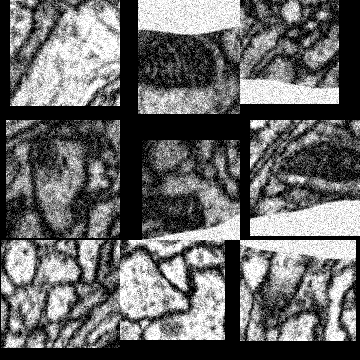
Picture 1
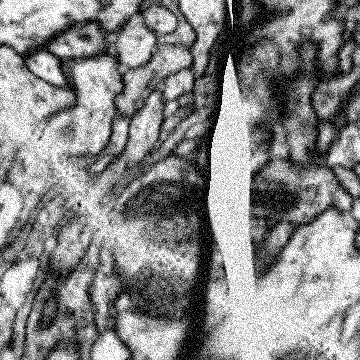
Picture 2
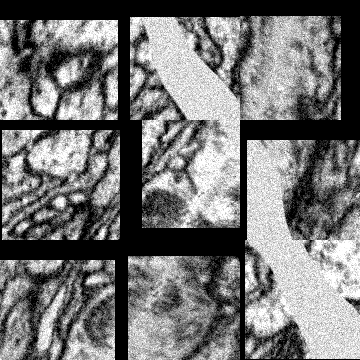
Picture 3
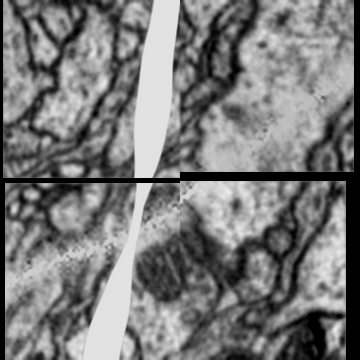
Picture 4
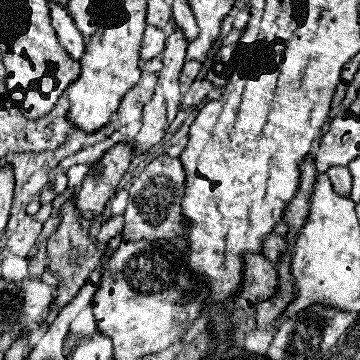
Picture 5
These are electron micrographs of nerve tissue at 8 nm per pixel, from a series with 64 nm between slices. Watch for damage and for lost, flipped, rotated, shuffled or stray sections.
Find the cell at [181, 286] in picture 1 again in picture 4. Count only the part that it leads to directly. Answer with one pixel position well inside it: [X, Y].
[45, 52]

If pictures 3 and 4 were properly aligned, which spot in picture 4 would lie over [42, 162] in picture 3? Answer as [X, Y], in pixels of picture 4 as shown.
[43, 130]

